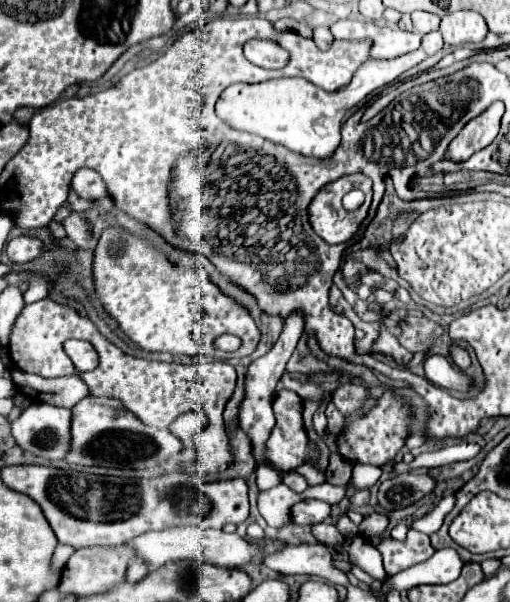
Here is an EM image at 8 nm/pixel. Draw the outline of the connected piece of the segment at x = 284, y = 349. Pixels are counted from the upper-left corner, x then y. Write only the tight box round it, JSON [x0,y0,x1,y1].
[240,310,304,464]

